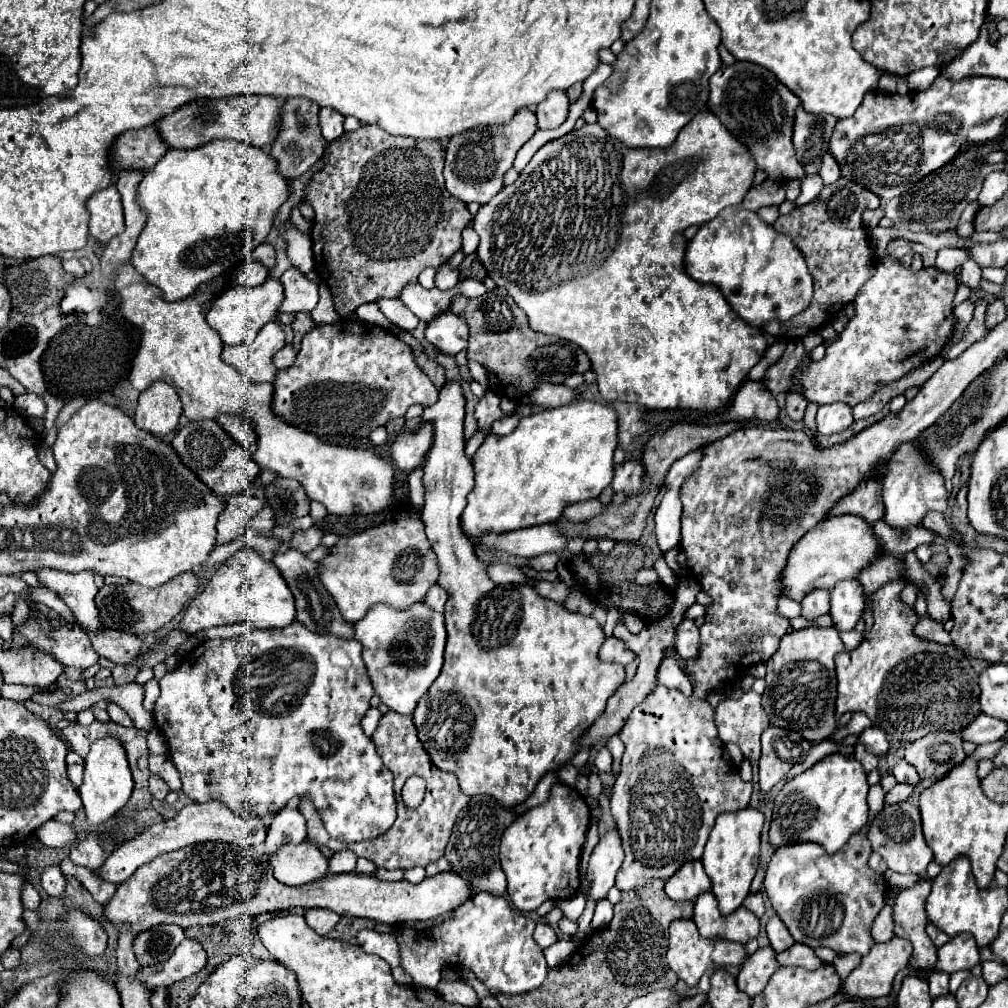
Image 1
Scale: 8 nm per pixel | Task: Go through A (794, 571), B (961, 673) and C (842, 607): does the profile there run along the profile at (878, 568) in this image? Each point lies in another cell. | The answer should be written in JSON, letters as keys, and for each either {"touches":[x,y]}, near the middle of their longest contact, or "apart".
{"A":{"touches":[867,564]},"B":{"touches":[884,584]},"C":{"touches":[861,585]}}

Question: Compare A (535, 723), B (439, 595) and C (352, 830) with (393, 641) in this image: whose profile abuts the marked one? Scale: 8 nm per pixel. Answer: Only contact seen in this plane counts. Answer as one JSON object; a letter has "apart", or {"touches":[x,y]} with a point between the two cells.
{"A":{"touches":[442,664]},"B":{"touches":[431,607]},"C":{"touches":[364,664]}}

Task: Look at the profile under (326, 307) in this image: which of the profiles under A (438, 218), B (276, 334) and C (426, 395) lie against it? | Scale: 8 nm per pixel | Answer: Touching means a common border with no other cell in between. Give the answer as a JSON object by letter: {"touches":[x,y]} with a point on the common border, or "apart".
{"A":{"touches":[332,299]},"B":"apart","C":{"touches":[328,323]}}

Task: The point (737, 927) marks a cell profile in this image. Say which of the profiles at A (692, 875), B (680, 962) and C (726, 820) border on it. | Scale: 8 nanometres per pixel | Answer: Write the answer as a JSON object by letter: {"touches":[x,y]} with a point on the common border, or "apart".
{"A":{"touches":[702,893]},"B":{"touches":[699,931]},"C":{"touches":[719,909]}}

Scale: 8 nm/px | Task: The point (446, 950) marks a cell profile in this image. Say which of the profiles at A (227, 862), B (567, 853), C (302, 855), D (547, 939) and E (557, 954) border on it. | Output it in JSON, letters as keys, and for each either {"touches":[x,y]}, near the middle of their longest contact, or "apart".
{"A":{"touches":[461,904]},"B":{"touches":[518,909]},"C":"apart","D":{"touches":[535,940]},"E":{"touches":[545,958]}}

